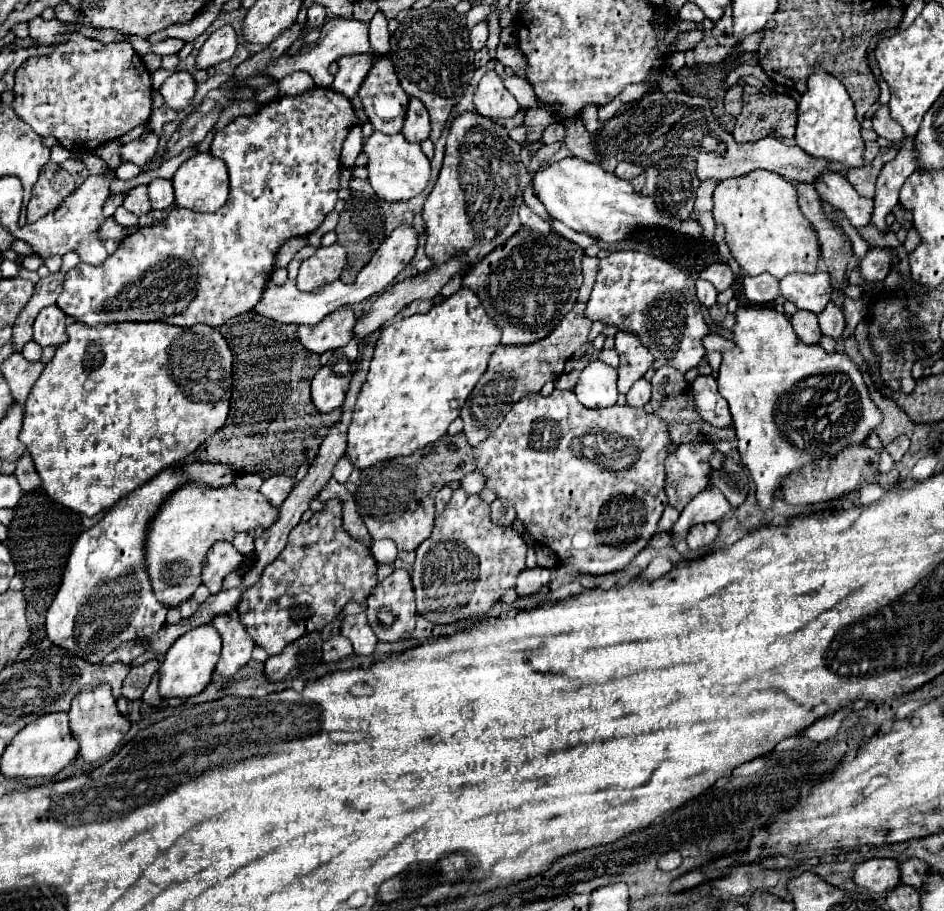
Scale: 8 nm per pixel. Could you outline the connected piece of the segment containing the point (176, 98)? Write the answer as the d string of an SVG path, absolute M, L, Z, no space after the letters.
M176 71L172 73L160 87L160 93L164 97L164 103L174 109L174 111L182 111L186 107L192 105L192 99L196 95L196 79L192 73L188 71Z

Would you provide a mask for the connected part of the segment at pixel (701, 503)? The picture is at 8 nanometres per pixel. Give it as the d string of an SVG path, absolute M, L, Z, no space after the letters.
M708 485L700 495L696 495L688 507L680 513L680 519L670 531L670 547L674 547L678 541L684 541L688 531L696 523L708 523L708 521L718 521L722 515L730 511L730 505L726 497L714 487Z

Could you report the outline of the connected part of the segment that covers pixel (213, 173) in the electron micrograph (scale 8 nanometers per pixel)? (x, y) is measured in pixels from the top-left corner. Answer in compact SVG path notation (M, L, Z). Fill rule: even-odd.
M196 153L188 161L184 161L178 171L172 177L174 183L174 193L176 193L176 205L200 213L214 213L218 211L226 199L228 199L228 171L226 165L218 159L212 157L212 153Z

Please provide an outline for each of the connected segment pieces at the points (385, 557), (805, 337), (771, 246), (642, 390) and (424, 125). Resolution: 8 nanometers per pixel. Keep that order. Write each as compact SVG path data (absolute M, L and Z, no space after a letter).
M382 539L372 543L372 553L378 563L394 563L396 561L396 543L392 539Z
M796 311L794 315L790 315L790 323L794 327L794 331L798 333L798 337L804 341L804 343L818 343L822 333L820 333L820 327L818 327L818 319L814 313L808 313L808 311Z
M754 169L744 177L724 179L712 195L712 215L724 227L724 243L746 275L770 273L782 279L790 273L814 273L820 255L816 231L796 203L796 189L772 171Z
M638 379L632 389L626 393L626 401L630 407L644 407L650 401L650 383L646 379Z
M410 99L410 105L408 105L408 111L404 117L402 135L406 137L406 141L412 141L412 143L422 143L424 139L428 139L430 119L428 119L428 111L420 99Z

